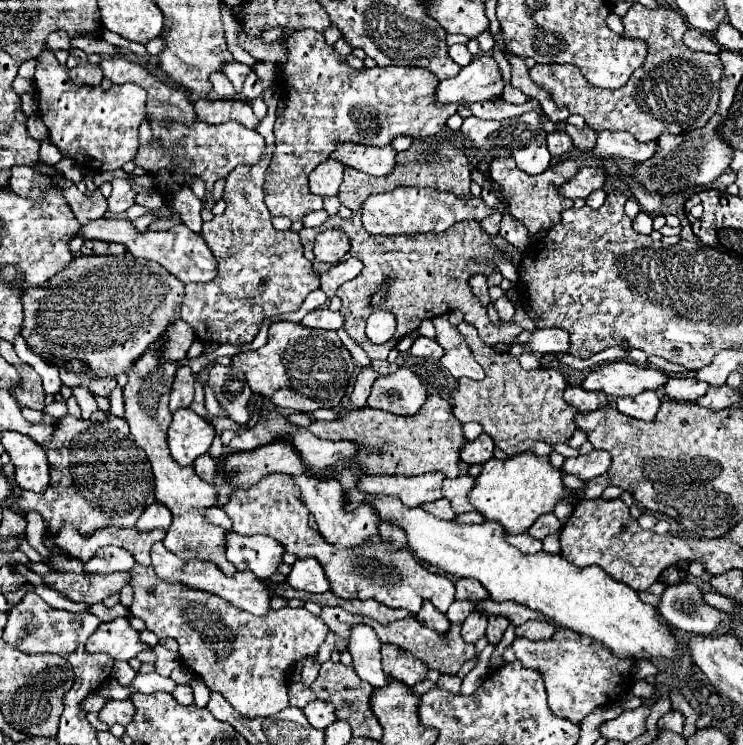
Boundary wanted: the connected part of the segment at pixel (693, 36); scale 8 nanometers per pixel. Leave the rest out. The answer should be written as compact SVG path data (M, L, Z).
M689 28L685 32L685 46L689 50L697 50L697 52L707 52L707 54L719 54L721 48L711 40L707 38L703 32L695 30L695 28Z

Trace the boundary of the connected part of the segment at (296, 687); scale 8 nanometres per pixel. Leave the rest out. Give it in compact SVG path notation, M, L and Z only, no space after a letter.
M293 682L291 686L289 686L289 702L291 702L291 706L295 706L295 708L305 708L309 702L313 702L317 696L315 696L315 692L309 688L309 686L305 686L303 682Z

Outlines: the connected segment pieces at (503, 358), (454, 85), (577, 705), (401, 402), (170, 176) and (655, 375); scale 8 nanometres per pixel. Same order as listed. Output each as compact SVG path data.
M461 322L457 328L471 346L475 360L485 370L485 380L481 382L468 378L458 380L457 390L453 394L453 414L459 422L479 422L483 430L493 436L495 446L499 446L509 456L527 452L535 440L555 444L567 442L573 436L577 408L563 400L567 382L559 370L523 370L519 360L509 352L497 352L495 348L483 344L475 326Z
M483 54L475 58L469 66L461 68L459 76L439 82L437 100L439 104L473 104L499 98L503 94L505 80L501 76L499 64L493 56Z
M559 628L553 638L539 642L515 638L513 650L517 660L525 668L533 668L541 674L551 710L557 716L577 724L597 706L619 700L619 696L627 692L633 684L631 670L635 660L615 656L609 648L605 648L597 640L591 640L589 636L579 636L577 632L571 630Z
M399 368L395 374L379 376L373 384L367 406L399 416L413 416L425 398L427 390L421 380L409 368Z
M147 118L153 130L153 138L149 144L141 144L135 156L135 166L143 168L147 174L157 178L157 192L163 198L173 196L181 188L191 188L193 180L199 178L205 182L207 192L213 190L213 184L219 178L225 178L239 164L259 162L263 154L263 136L257 130L249 130L239 122L223 122L217 126L209 126L205 122L195 120L191 126L185 126L173 118L153 120Z
M611 362L593 370L585 380L585 390L599 390L607 396L637 396L643 390L659 390L667 384L669 376L655 368L641 368L629 362Z

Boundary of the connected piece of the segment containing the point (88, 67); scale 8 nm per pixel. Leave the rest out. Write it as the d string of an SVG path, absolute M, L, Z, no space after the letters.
M79 62L73 70L71 70L71 80L79 86L99 86L103 80L103 72L99 64L91 64L91 62Z

